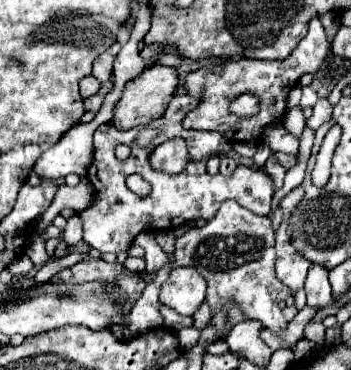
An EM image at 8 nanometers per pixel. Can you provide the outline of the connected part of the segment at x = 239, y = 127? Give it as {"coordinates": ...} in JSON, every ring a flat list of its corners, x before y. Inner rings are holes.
{"coordinates":[[314,16,308,24,308,34,300,40,300,44,292,50,292,54,284,60,250,60,250,58,234,58,218,66,202,66,198,70,188,72,184,80,184,90,192,96,202,96,202,102,190,110,182,126,196,130,216,130,230,142,254,142,262,132,262,126,270,126,270,122,282,122,286,110,288,92,298,84,300,76,306,72,316,72,324,64,330,52,330,42,326,38,324,26,318,16],[242,94,252,94,260,100,260,112,248,118,240,118,230,112,230,102]]}

